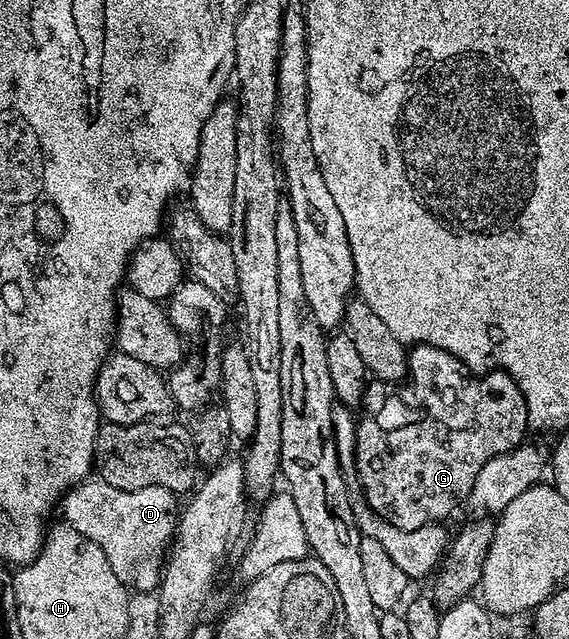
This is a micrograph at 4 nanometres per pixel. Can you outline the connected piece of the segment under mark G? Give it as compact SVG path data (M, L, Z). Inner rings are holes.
M419 343L417 345L411 346L408 351L408 378L401 385L391 386L389 389L387 384L381 381L374 381L367 386L366 394L362 396L362 402L360 407L360 412L362 411L362 420L358 423L358 475L362 478L362 491L366 494L366 503L371 507L372 510L375 511L376 514L382 518L381 522L383 524L389 525L396 530L400 531L415 531L416 529L420 529L421 527L428 527L431 525L441 524L442 519L446 519L450 514L453 513L454 510L458 507L458 502L460 504L467 498L470 490L473 487L473 483L476 481L477 474L480 473L480 469L483 469L484 465L487 465L490 458L496 458L496 456L504 453L508 453L513 450L519 444L523 442L524 436L522 434L525 431L528 431L528 424L526 421L526 413L525 408L526 402L524 401L524 397L522 396L522 390L516 385L516 381L513 377L510 376L506 371L488 371L485 372L481 377L477 374L469 371L461 361L459 361L456 357L452 357L452 353L448 353L444 349L440 349L439 347L433 347L432 345L428 345L427 343Z

